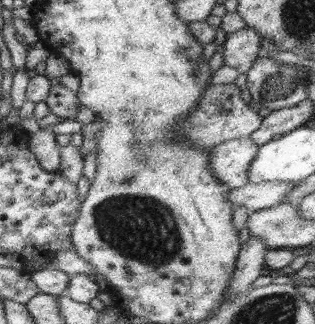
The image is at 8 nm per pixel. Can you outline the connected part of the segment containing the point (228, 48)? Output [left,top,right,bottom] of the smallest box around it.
[224,26,261,73]

